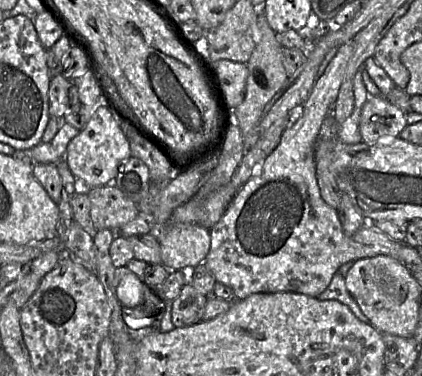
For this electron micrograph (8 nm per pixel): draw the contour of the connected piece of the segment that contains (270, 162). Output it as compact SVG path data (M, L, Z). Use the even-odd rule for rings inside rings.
M351 40L338 48L336 54L329 62L323 74L319 76L306 102L296 111L292 111L289 114L289 127L287 127L283 132L278 146L263 161L261 166L254 170L252 177L238 190L223 216L210 229L210 250L204 263L214 276L216 282L229 286L233 290L236 300L243 300L255 293L275 292L295 292L318 298L318 296L327 289L333 276L338 272L339 268L349 261L375 257L377 255L386 255L399 260L400 248L406 243L391 239L385 233L377 230L371 223L365 224L361 229L352 235L347 235L344 232L338 210L332 208L323 200L316 176L315 144L324 120L330 113L332 114L333 106L337 100L346 68L351 56L353 55L353 52L354 40Z

